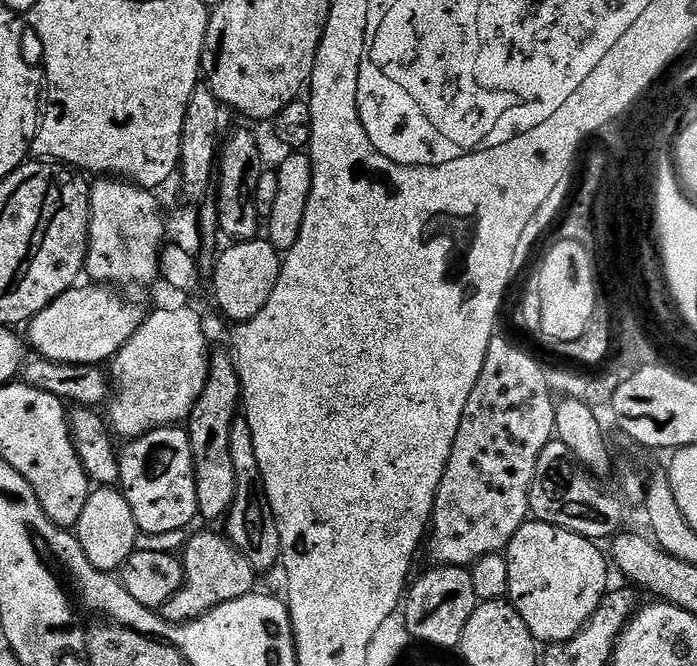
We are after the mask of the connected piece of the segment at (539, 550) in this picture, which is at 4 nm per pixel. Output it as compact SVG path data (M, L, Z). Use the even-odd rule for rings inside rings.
M535 518L524 523L518 534L514 534L514 538L509 542L506 549L510 570L507 599L516 607L518 614L522 614L522 622L526 622L530 634L541 645L565 644L578 634L578 630L582 630L582 626L586 626L594 610L598 610L605 592L610 588L610 583L608 584L610 564L605 553L604 556L600 553L600 548L599 543L584 536Z

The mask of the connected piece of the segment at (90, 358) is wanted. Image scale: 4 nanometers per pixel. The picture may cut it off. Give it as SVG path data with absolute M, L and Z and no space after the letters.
M75 286L68 292L54 298L52 304L46 306L44 310L38 313L32 320L27 322L26 335L27 343L30 345L37 357L45 360L53 360L56 363L64 364L92 364L103 365L111 361L117 352L130 342L130 338L140 329L140 324L144 320L145 309L140 309L138 305L131 304L128 300L123 300L119 296L119 291L113 290L108 286L91 286L92 288L82 288Z

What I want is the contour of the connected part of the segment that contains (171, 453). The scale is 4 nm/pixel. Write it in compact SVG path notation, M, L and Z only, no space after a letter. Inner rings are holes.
M165 426L147 432L136 440L127 441L119 453L120 482L126 502L130 502L130 510L134 510L136 527L141 533L149 532L152 536L164 536L167 532L176 532L184 528L192 519L197 519L196 510L196 475L194 474L194 458L187 431L180 426Z

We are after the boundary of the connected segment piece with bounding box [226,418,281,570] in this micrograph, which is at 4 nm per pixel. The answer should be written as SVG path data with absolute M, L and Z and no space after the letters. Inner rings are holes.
M238 418L230 430L230 458L234 458L236 493L232 509L226 517L226 535L240 553L258 570L277 567L281 559L280 535L272 507L268 505L268 495L264 493L264 480L260 477L258 454L254 454L254 434L250 434L247 420Z

